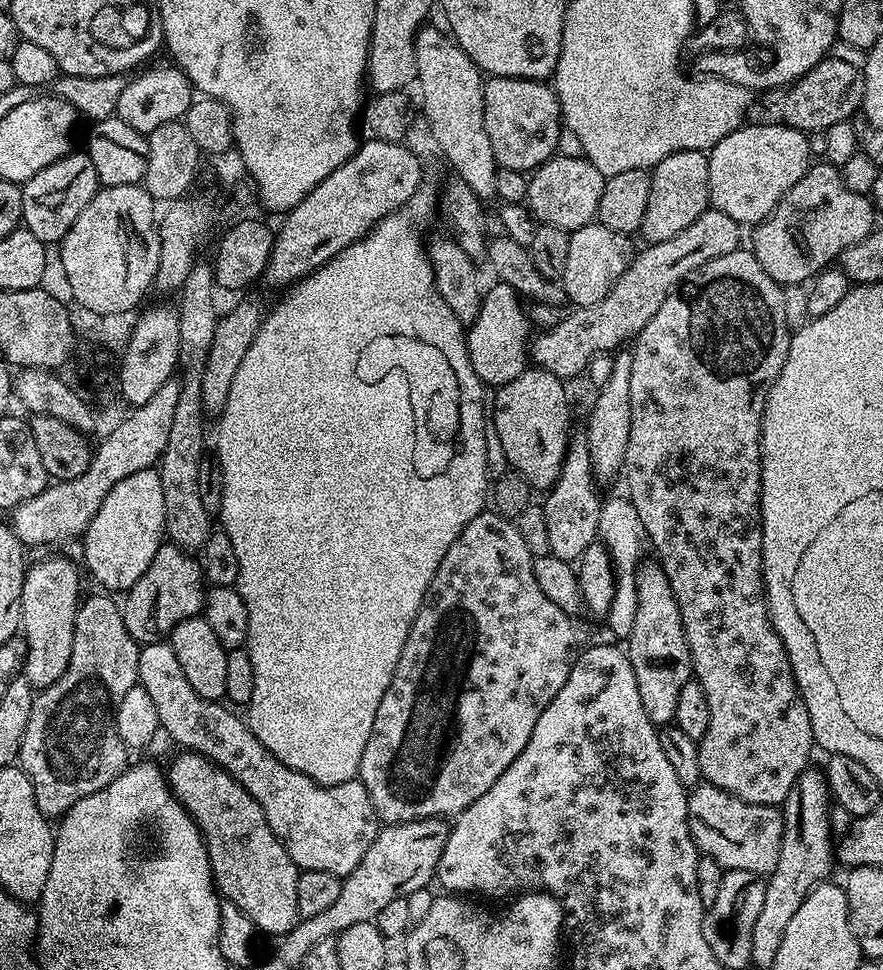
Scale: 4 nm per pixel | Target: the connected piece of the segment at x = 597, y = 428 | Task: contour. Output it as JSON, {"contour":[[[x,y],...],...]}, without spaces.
{"contour":[[[620,350],[615,353],[616,361],[592,404],[592,413],[588,416],[586,439],[590,450],[592,473],[597,481],[612,480],[621,475],[626,458],[626,442],[630,442],[630,370],[632,369],[632,352]]]}

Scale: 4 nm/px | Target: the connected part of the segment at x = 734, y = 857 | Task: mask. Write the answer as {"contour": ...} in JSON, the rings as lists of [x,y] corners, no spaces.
{"contour":[[[701,782],[688,792],[688,829],[697,853],[714,858],[724,869],[770,874],[782,846],[784,818],[779,807],[746,802],[718,786]]]}

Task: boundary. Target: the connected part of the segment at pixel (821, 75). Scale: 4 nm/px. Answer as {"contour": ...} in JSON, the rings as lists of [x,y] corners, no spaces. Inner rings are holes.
{"contour":[[[825,58],[784,94],[784,105],[780,108],[784,115],[781,116],[783,123],[805,134],[823,132],[838,122],[852,120],[861,111],[864,102],[864,73],[850,66],[850,62]]]}

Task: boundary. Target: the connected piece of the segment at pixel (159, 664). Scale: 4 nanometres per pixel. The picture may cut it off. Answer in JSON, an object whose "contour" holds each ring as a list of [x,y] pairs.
{"contour":[[[171,643],[143,645],[138,654],[136,675],[139,687],[144,688],[154,701],[154,710],[158,710],[158,722],[163,735],[168,735],[174,743],[180,744],[176,746],[181,749],[202,754],[219,768],[225,768],[251,794],[254,802],[262,806],[262,814],[266,814],[270,830],[274,830],[297,868],[306,872],[322,870],[326,874],[343,878],[351,874],[358,862],[362,862],[362,854],[370,850],[370,842],[374,842],[374,838],[380,833],[382,821],[374,810],[374,802],[370,802],[366,786],[359,779],[347,780],[341,784],[316,784],[306,774],[286,766],[274,754],[270,754],[270,750],[266,750],[262,742],[258,742],[247,723],[231,712],[231,707],[223,708],[223,703],[203,700],[198,695],[194,686],[190,686],[186,674],[182,674],[182,666],[178,666],[178,658]]]}

